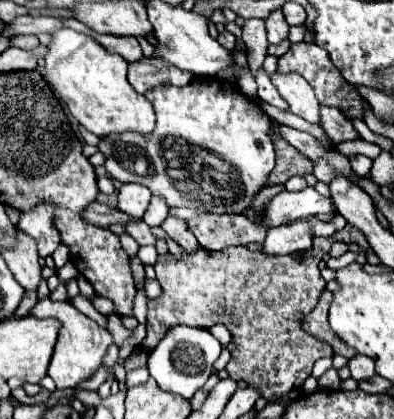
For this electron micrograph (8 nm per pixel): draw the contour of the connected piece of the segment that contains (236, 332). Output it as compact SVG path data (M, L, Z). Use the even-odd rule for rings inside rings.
M175 218L163 220L161 228L187 252L187 256L175 258L173 254L165 254L155 262L157 282L163 292L159 298L147 300L147 336L141 342L145 352L151 352L175 324L197 328L223 324L231 332L231 342L235 344L231 360L225 366L229 378L259 388L265 400L301 388L311 376L315 360L333 356L331 346L307 334L301 328L301 322L315 308L325 290L325 280L317 266L323 254L329 252L333 240L345 240L347 244L355 242L363 252L371 250L367 238L355 226L347 224L331 238L313 238L309 250L279 256L251 252L247 246L209 252L197 244L195 236L187 230L187 224Z

